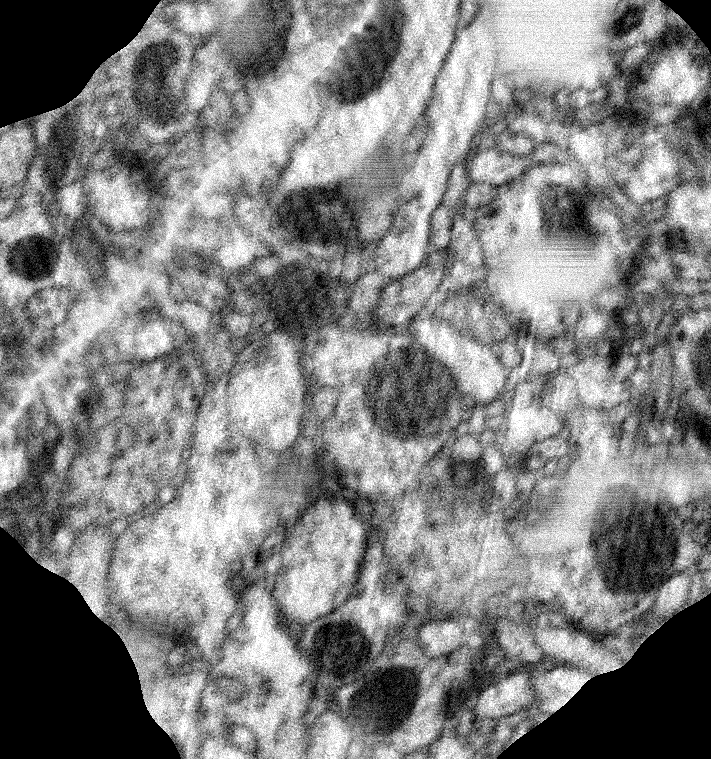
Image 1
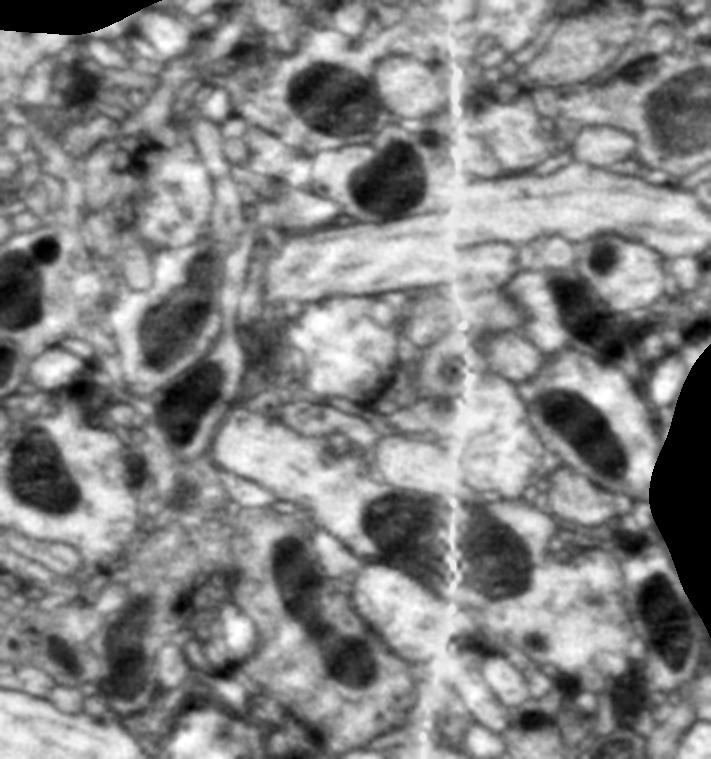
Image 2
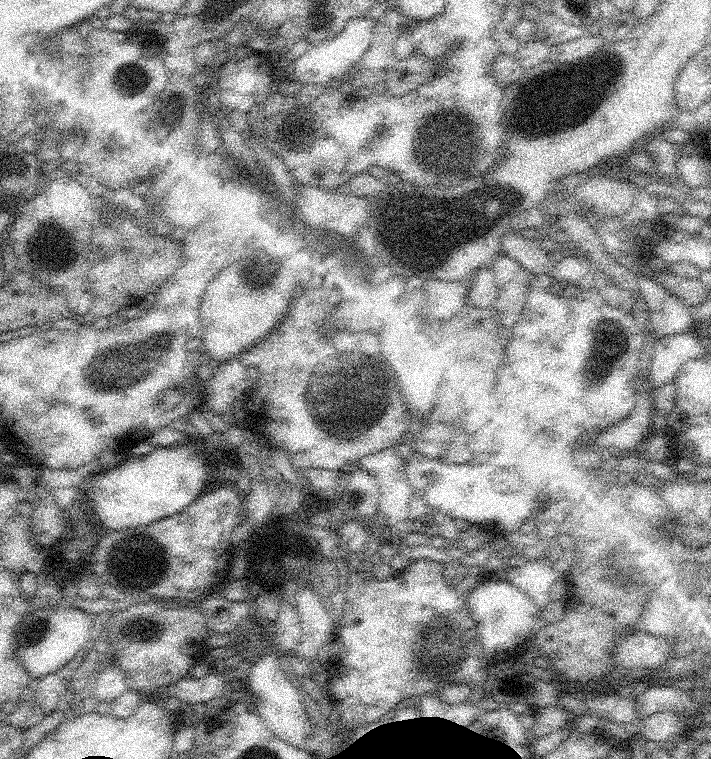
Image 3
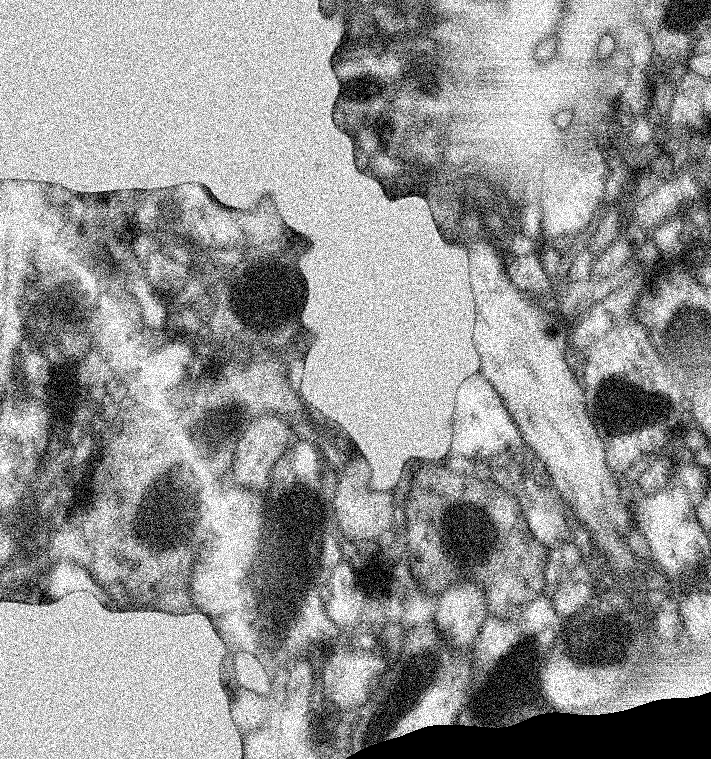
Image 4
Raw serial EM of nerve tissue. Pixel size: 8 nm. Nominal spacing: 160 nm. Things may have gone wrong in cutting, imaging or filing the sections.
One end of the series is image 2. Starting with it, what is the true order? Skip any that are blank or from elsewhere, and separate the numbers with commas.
2, 4, 1, 3

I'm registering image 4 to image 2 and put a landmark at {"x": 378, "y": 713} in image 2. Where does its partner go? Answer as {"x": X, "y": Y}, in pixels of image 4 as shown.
{"x": 123, "y": 562}

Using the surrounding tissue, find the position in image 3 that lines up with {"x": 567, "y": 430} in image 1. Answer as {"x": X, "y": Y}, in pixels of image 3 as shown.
{"x": 454, "y": 519}

